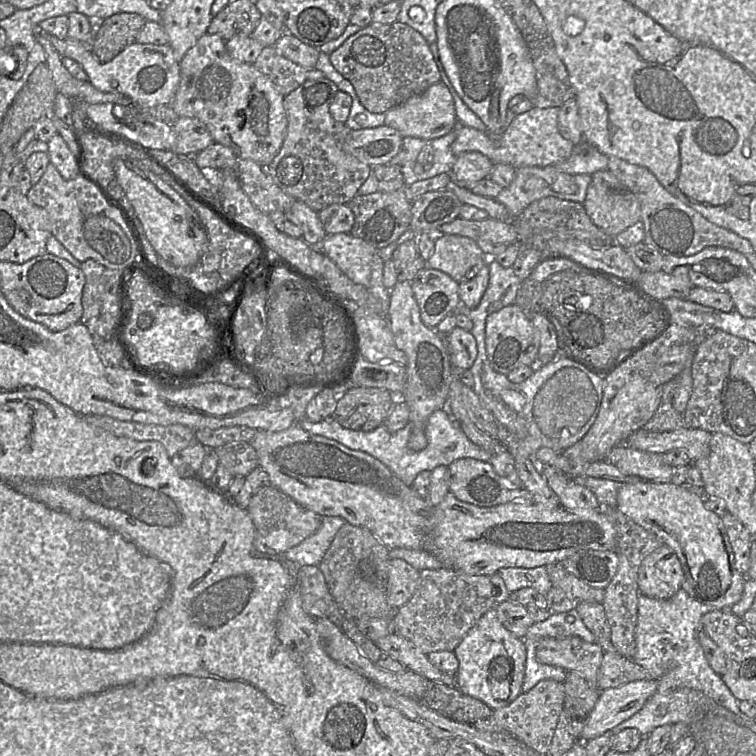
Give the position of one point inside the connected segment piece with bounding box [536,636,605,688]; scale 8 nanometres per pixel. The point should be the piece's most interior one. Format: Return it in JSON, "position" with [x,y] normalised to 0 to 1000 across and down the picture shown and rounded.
{"position":[758,865]}

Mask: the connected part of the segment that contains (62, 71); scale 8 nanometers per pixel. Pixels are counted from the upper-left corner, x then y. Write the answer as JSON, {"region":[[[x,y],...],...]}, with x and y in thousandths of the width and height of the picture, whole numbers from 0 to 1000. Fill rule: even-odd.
{"region":[[[48,46],[48,52],[61,69],[62,81],[60,85],[67,95],[69,106],[77,123],[89,127],[98,135],[175,138],[175,131],[163,124],[134,122],[116,107],[98,103],[83,87],[82,74],[67,56],[54,46]]]}

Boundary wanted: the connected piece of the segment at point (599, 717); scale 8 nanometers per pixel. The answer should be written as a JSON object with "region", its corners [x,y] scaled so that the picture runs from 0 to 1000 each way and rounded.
{"region":[[[845,899],[815,910],[794,914],[791,926],[775,951],[770,972],[767,974],[767,980],[775,981],[798,972],[813,960],[836,948],[849,938],[857,925],[868,915],[868,911],[869,901]]]}

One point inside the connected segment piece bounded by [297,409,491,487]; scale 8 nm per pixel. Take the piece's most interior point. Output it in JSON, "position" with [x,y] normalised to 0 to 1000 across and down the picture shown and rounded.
{"position":[591,585]}

